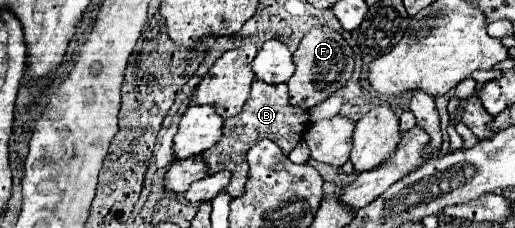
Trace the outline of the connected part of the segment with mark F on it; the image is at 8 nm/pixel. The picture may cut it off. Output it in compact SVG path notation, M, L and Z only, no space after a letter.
M315 27L301 39L297 51L293 53L293 61L295 61L295 73L287 81L289 103L301 109L311 109L329 95L333 95L351 77L355 65L353 51L347 45L347 41L337 31L325 27Z

